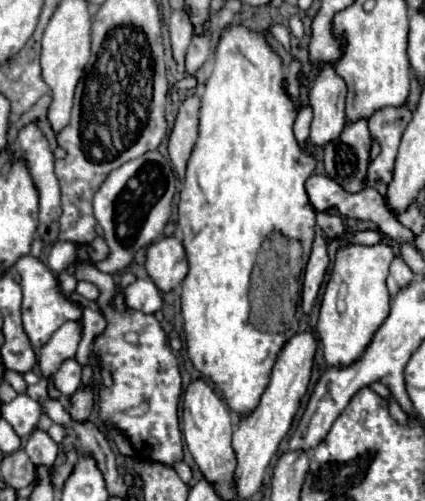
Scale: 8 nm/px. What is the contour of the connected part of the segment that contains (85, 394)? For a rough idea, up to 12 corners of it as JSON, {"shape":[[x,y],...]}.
{"shape":[[83,386],[71,396],[67,410],[87,420],[93,410],[93,388]]}

